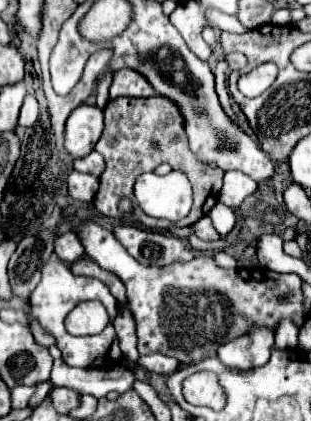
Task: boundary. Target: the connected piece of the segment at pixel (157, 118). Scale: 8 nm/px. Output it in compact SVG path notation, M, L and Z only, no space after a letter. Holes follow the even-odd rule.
M162 95L136 99L136 97L118 97L108 101L104 109L104 131L96 143L96 151L106 159L106 169L100 175L100 189L94 199L94 207L112 219L122 221L118 211L120 197L134 199L134 181L146 171L154 171L160 163L168 163L174 169L182 171L194 189L194 207L192 213L177 223L178 227L192 225L204 217L218 200L222 187L224 171L217 167L204 165L188 147L188 137L184 131L184 117L174 101ZM152 141L158 141L158 149L152 147Z

